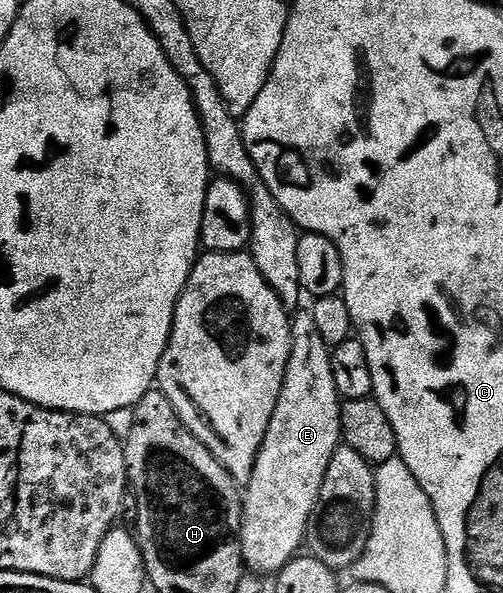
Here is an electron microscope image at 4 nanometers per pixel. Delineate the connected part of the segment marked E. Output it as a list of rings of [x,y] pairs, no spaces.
[[[310,310],[294,313],[291,335],[291,357],[283,393],[255,470],[245,484],[243,529],[239,537],[246,567],[255,574],[277,574],[300,555],[299,547],[302,544],[304,547],[319,508],[319,495],[331,459],[343,440],[343,404],[333,378],[333,352],[317,331]]]

